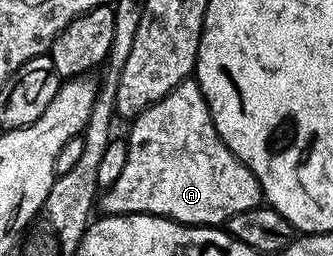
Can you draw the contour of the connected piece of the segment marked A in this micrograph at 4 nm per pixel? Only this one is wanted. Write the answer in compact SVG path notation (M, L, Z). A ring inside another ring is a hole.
M186 80L180 83L159 102L145 107L136 115L129 127L131 131L126 131L125 134L125 169L97 198L98 209L104 215L152 214L172 218L185 226L219 228L229 220L229 216L237 216L237 212L249 212L249 208L257 208L264 201L257 176L253 176L250 168L241 160L237 160L237 156L233 156L231 149L219 139L219 133L213 124L213 116L209 112L198 82Z

